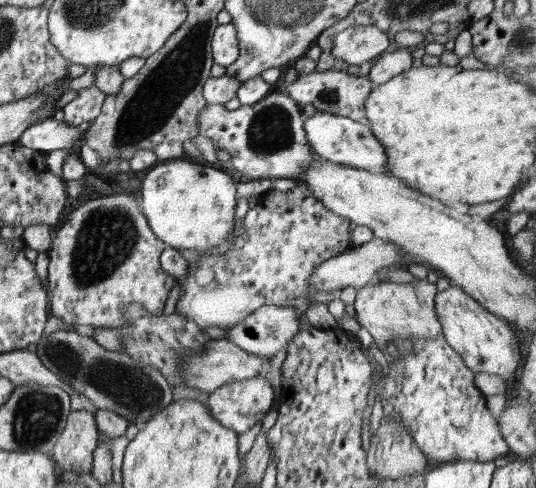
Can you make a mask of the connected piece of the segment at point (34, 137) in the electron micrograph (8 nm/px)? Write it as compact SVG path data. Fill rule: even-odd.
M47 117L28 127L19 137L18 142L43 154L54 149L70 149L74 144L81 145L83 135L84 133L78 130L78 126Z

